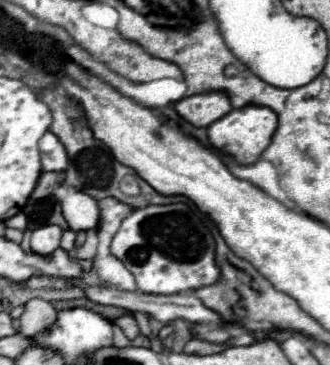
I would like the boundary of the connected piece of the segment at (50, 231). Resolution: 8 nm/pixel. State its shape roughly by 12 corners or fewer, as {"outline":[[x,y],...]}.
{"outline":[[59,226],[33,230],[31,250],[53,254],[61,244]]}

